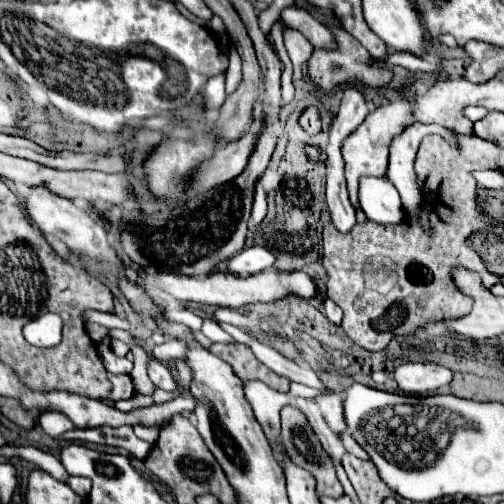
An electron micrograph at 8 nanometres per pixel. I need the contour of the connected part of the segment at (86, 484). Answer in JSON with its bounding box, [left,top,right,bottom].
[68,477,92,495]

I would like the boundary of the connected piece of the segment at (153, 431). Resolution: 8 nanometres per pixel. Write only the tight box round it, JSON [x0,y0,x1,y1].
[134,425,158,443]

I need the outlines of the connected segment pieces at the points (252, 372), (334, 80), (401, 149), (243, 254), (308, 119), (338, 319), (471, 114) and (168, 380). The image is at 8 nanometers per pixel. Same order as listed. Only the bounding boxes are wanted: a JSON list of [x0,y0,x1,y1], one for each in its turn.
[[210,343,290,391],[308,27,392,91],[388,123,457,217],[228,245,276,275],[298,105,322,137],[324,299,342,325],[462,105,488,121],[148,355,176,391]]

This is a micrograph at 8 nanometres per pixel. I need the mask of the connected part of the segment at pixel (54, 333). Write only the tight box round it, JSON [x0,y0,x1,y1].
[24,313,62,347]

